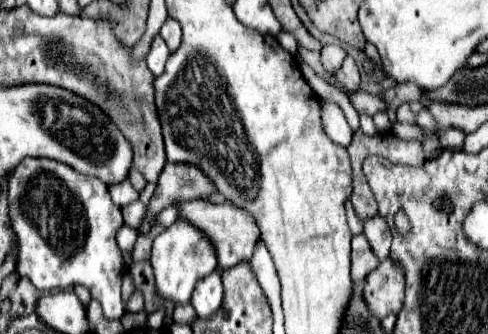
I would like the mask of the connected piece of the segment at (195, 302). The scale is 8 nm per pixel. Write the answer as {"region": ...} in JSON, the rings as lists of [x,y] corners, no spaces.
{"region":[[[212,272],[208,278],[202,278],[196,284],[196,288],[192,292],[190,304],[194,306],[194,310],[196,310],[196,314],[200,318],[208,318],[210,314],[214,314],[214,310],[220,306],[220,302],[222,302],[220,274],[218,272]]]}

